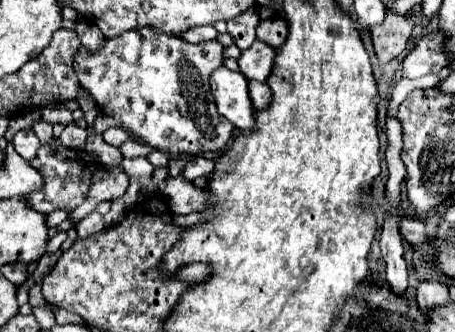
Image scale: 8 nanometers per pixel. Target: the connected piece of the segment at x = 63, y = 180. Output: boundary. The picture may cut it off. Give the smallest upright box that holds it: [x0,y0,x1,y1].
[23,139,99,215]

